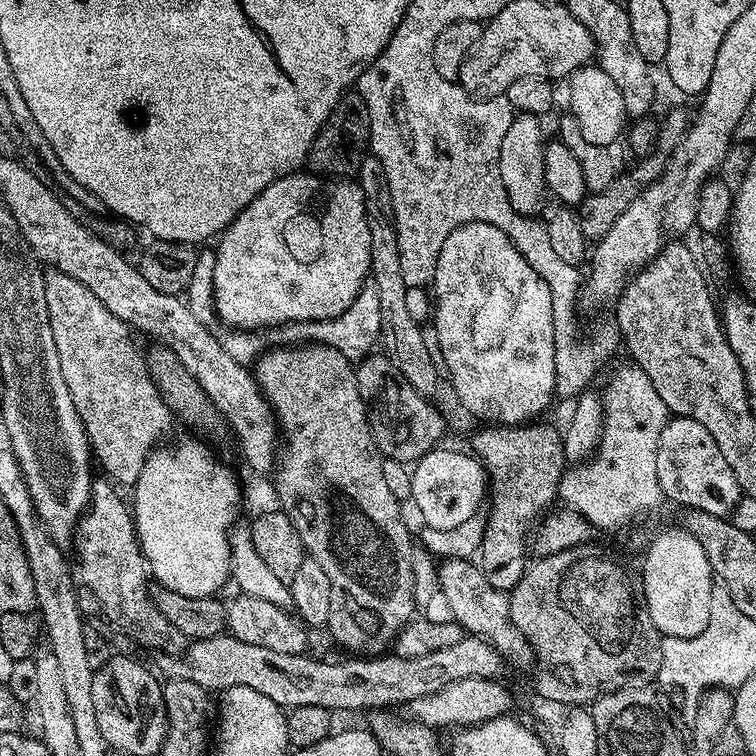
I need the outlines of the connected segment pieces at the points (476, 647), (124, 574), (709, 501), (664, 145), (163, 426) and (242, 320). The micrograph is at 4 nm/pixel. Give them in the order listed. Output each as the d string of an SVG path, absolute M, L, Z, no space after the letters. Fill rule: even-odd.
M221 634L218 636L211 636L210 638L202 638L201 640L193 640L187 646L189 648L186 649L185 652L181 654L181 656L172 657L172 654L164 654L164 655L161 655L159 657L159 660L161 659L160 660L160 668L162 671L165 672L165 674L166 674L166 675L164 675L165 677L168 677L168 678L176 677L178 679L189 679L190 682L196 682L198 684L198 686L202 686L202 687L208 689L208 691L212 694L220 694L220 693L224 692L225 689L228 689L230 687L248 686L249 688L251 688L253 690L258 690L259 693L264 694L268 698L272 699L273 702L276 703L283 710L287 710L289 708L297 708L298 706L322 706L323 708L327 708L329 710L337 710L336 708L341 708L341 710L344 712L356 712L359 710L359 708L364 708L363 710L382 710L382 709L385 709L387 706L392 706L392 705L388 705L388 704L401 704L401 706L404 706L404 705L407 705L409 701L412 701L416 698L420 698L423 695L434 694L434 692L436 690L441 690L442 686L446 686L447 683L455 682L455 681L462 679L462 678L478 678L479 676L481 676L482 679L493 679L493 677L495 677L497 675L497 673L495 673L495 672L499 670L500 664L502 665L502 657L501 657L500 653L497 652L496 649L493 648L492 645L489 644L487 640L483 640L482 637L473 636L471 634L461 635L460 640L458 642L454 642L454 646L446 646L442 650L434 650L434 654L422 654L418 658L405 658L405 656L397 656L395 654L376 654L376 655L373 655L371 658L348 658L348 659L352 659L352 660L336 660L336 661L315 660L315 658L312 657L312 654L305 654L303 656L295 656L294 654L278 654L274 650L265 650L265 648L263 648L263 646L250 646L250 642L242 642L238 638L234 638L233 636L231 636L231 634Z
M107 479L92 481L92 503L80 517L74 533L76 560L80 563L78 580L83 587L84 584L88 587L85 589L90 595L98 598L100 611L105 617L108 615L110 623L117 624L130 639L160 654L172 650L176 643L181 643L182 637L174 629L166 627L158 606L154 606L149 592L150 573L136 538L133 513L129 505L127 508L120 501L115 490Z
M677 416L669 419L658 444L658 484L662 486L665 501L673 500L684 510L695 510L725 518L731 517L742 499L742 491L734 470L726 462L718 442L694 418Z
M680 108L674 109L665 120L661 119L659 121L659 150L651 152L649 156L637 159L635 161L636 165L629 172L621 171L616 180L606 190L585 196L584 201L578 205L578 215L582 226L582 234L588 241L601 240L606 234L606 230L610 230L610 226L614 226L614 222L618 222L618 217L626 214L626 206L630 206L630 202L634 202L634 198L638 198L648 185L660 179L665 166L668 164L669 154L680 145L680 140L688 132L689 123L690 116L687 116Z
M48 270L43 273L43 279L50 330L54 334L54 346L58 346L58 362L62 362L62 378L66 378L66 386L70 386L70 398L74 398L74 406L88 431L95 463L104 467L103 475L109 481L135 485L148 456L156 451L168 432L170 413L166 402L162 402L150 378L145 357L136 349L128 325L114 318L103 302L74 278Z
M297 170L290 176L278 178L258 198L246 206L234 218L234 222L229 224L218 237L218 243L214 251L216 261L212 271L212 302L215 315L222 323L228 324L232 330L271 330L279 328L281 324L302 324L310 320L335 320L341 316L352 304L354 298L361 295L363 284L366 284L366 277L369 275L370 266L370 226L366 226L366 202L364 201L364 191L359 183L348 178L325 178L319 174L313 174L308 170Z

